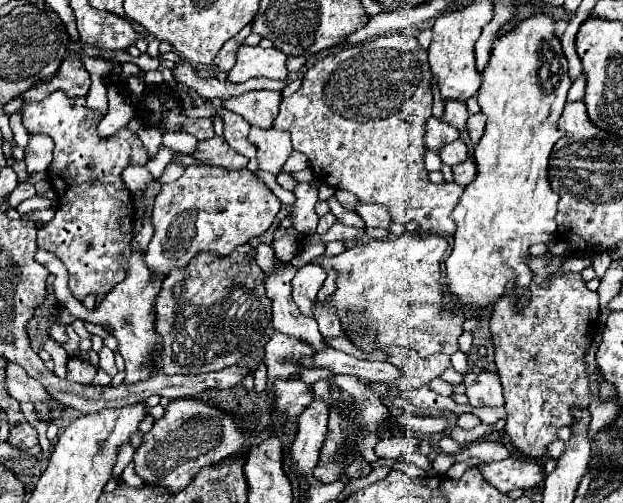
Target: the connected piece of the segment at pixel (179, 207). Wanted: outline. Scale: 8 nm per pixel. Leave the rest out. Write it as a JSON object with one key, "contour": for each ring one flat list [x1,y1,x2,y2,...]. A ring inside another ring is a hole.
{"contour":[[189,165,177,181,163,185,161,195,155,199,155,235,149,243,145,263,155,279,169,275,173,269,185,269,197,253,227,257,237,245,245,245,251,237,263,235,279,209,281,201,249,169,223,171]]}

